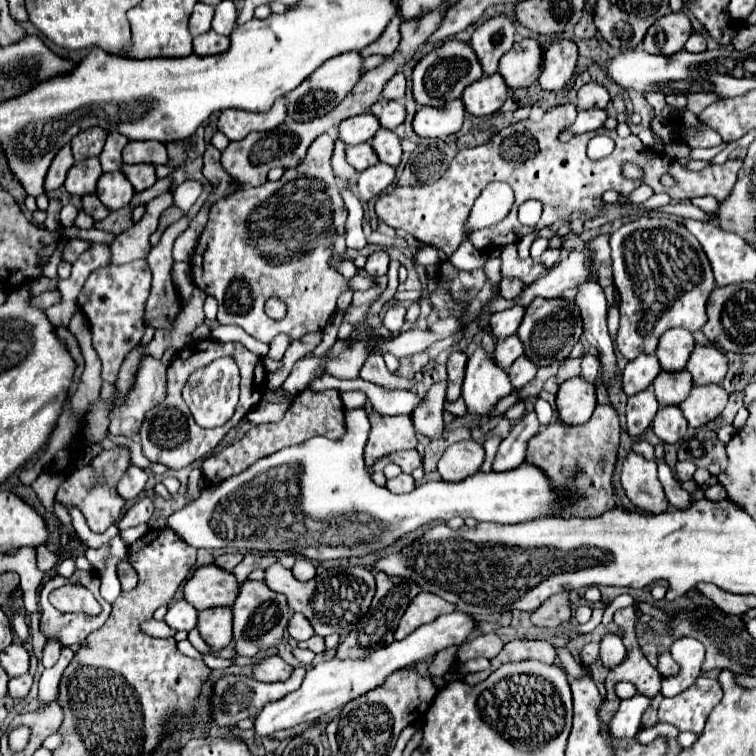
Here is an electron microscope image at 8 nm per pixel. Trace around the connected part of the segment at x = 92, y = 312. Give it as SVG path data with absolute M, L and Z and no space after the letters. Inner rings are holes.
M144 258L122 266L102 266L88 276L78 296L78 308L88 320L90 332L94 334L92 344L102 360L102 380L108 384L116 384L126 354L142 340L144 302L148 300L150 280L152 276L148 274L148 262Z

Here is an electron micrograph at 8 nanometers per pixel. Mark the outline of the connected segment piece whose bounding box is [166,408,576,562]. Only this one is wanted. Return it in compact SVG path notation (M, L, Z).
M356 408L356 410L346 410L346 434L338 440L328 440L324 436L314 436L302 444L296 444L296 446L288 446L288 448L282 448L266 458L260 458L252 468L244 470L242 474L236 474L236 476L230 476L228 480L216 484L216 486L208 486L206 490L202 490L200 498L196 498L194 502L186 504L182 510L174 512L166 526L170 530L174 530L184 542L188 542L188 546L192 548L234 548L234 550L240 550L240 552L292 552L292 554L302 554L306 556L308 560L332 560L332 558L350 558L350 556L362 556L362 554L368 554L368 552L374 552L374 550L380 550L380 548L386 548L390 546L392 542L396 542L398 538L402 538L404 534L410 534L414 532L416 528L428 524L428 522L434 522L434 520L442 520L442 522L448 522L450 518L454 516L460 516L460 518L474 518L478 522L496 522L496 524L518 524L518 522L528 522L528 520L536 520L536 518L542 518L542 516L548 516L548 514L558 514L560 510L568 508L576 496L560 496L556 492L556 488L552 486L552 480L546 478L546 474L538 468L538 466L530 466L528 462L520 464L518 468L514 470L506 470L506 472L476 472L474 476L468 476L464 482L444 482L444 480L438 480L438 482L426 482L418 488L414 488L412 492L408 494L392 494L390 490L386 490L384 486L376 486L370 478L370 472L368 468L364 466L364 446L366 446L366 440L368 440L368 432L370 432L370 422L368 422L368 414L362 410L362 408Z

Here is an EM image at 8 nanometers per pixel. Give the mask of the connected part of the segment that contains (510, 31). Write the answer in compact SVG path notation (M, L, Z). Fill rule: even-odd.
M496 16L474 30L470 46L474 48L484 74L498 72L498 60L512 48L514 36L514 24L504 16Z

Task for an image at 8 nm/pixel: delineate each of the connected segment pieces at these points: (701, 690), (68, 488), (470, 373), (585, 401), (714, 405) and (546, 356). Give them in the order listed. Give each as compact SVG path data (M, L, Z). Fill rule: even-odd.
M700 676L688 690L674 698L664 698L658 708L658 720L676 726L680 732L702 734L704 722L722 698L722 686L716 678Z
M122 448L122 450L104 450L98 458L92 460L92 464L78 468L74 474L70 474L60 484L56 500L64 508L72 508L72 506L78 508L84 514L86 524L90 526L90 530L100 534L108 526L112 526L120 518L120 514L122 514L122 508L124 508L126 500L118 496L116 484L124 476L128 466L130 466L130 452L128 452L128 448Z
M476 348L466 364L466 378L462 384L462 398L468 412L486 416L492 406L506 394L512 392L508 374L496 366L494 358L484 350Z
M576 376L566 380L556 396L558 416L564 424L584 424L596 408L596 388L584 378Z
M720 384L694 386L692 394L680 404L680 410L686 416L688 424L692 428L698 428L710 420L716 420L724 410L726 400L728 400L728 394Z
M536 298L536 302L526 308L524 320L518 328L518 336L526 348L524 354L536 366L550 366L554 362L562 362L582 336L580 308L574 300L566 298Z

